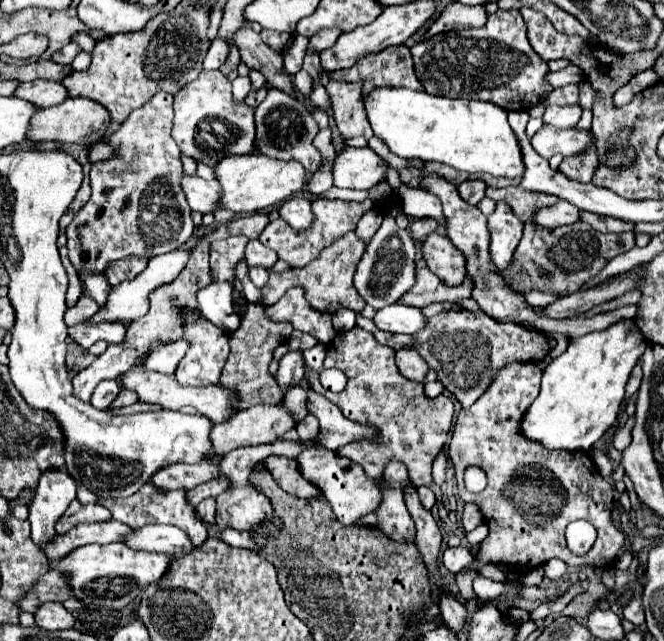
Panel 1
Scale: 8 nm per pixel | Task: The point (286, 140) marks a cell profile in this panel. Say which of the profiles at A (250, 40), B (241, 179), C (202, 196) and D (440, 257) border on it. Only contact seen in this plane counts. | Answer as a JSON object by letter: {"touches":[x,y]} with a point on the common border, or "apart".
{"A":{"touches":[283,90]},"B":{"touches":[284,160]},"C":"apart","D":"apart"}

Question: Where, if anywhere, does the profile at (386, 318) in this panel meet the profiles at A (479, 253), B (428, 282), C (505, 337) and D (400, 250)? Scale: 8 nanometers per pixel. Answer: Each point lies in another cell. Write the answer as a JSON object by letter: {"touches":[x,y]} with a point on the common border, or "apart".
{"A":"apart","B":{"touches":[409,305]},"C":{"touches":[383,330]},"D":{"touches":[388,305]}}

